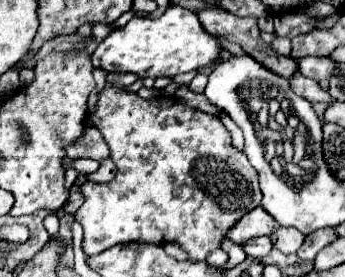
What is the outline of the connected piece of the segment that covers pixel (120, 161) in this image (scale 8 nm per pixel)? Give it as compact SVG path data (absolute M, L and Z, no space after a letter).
M105 86L97 98L97 110L89 114L89 120L101 130L109 144L111 160L117 164L117 176L111 182L81 184L85 202L75 212L75 218L83 226L83 250L89 256L97 256L123 242L179 242L189 254L189 260L205 260L213 250L221 248L229 228L261 204L257 170L249 164L245 152L231 144L231 136L217 116L193 110L177 102L173 96L145 100L135 92Z

